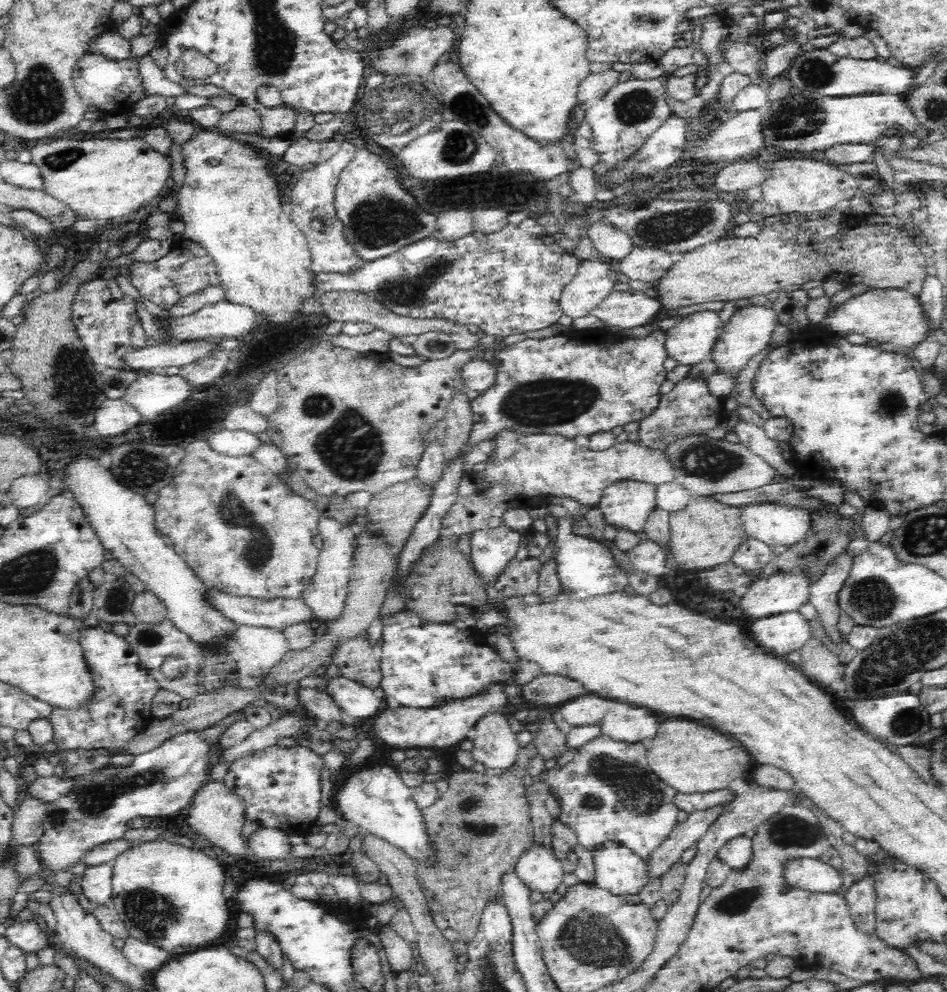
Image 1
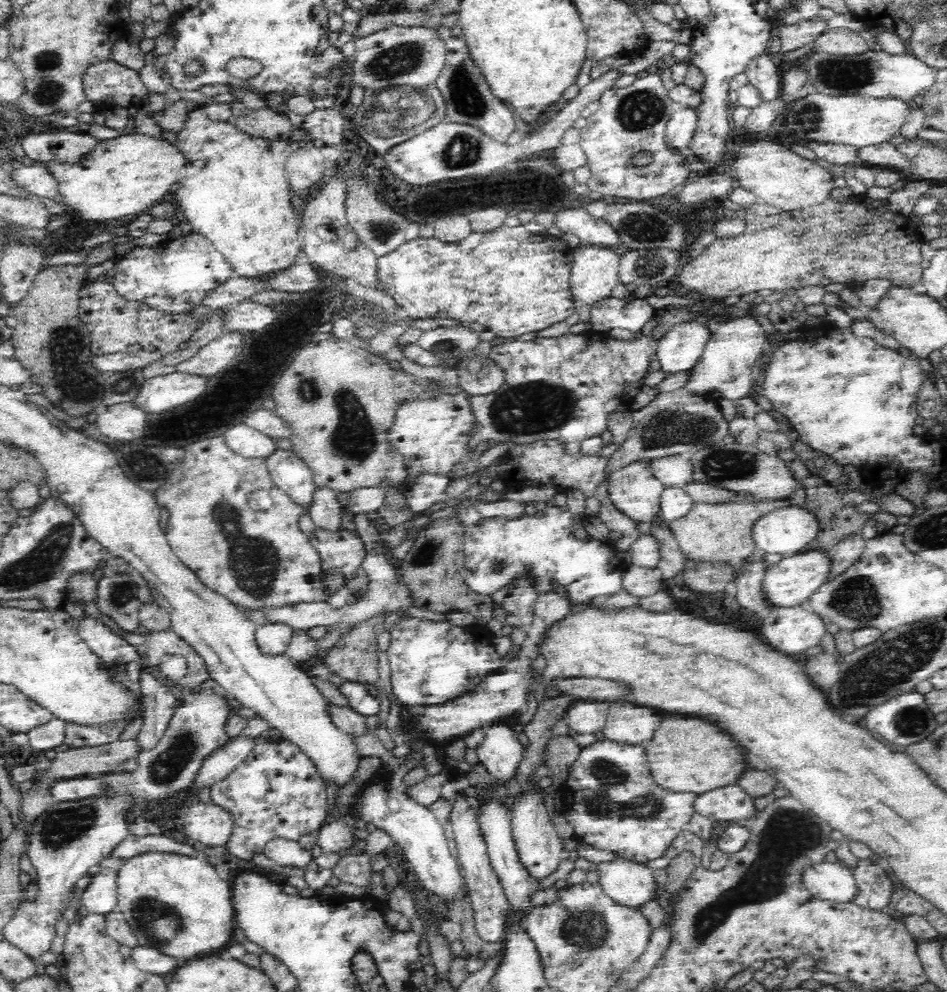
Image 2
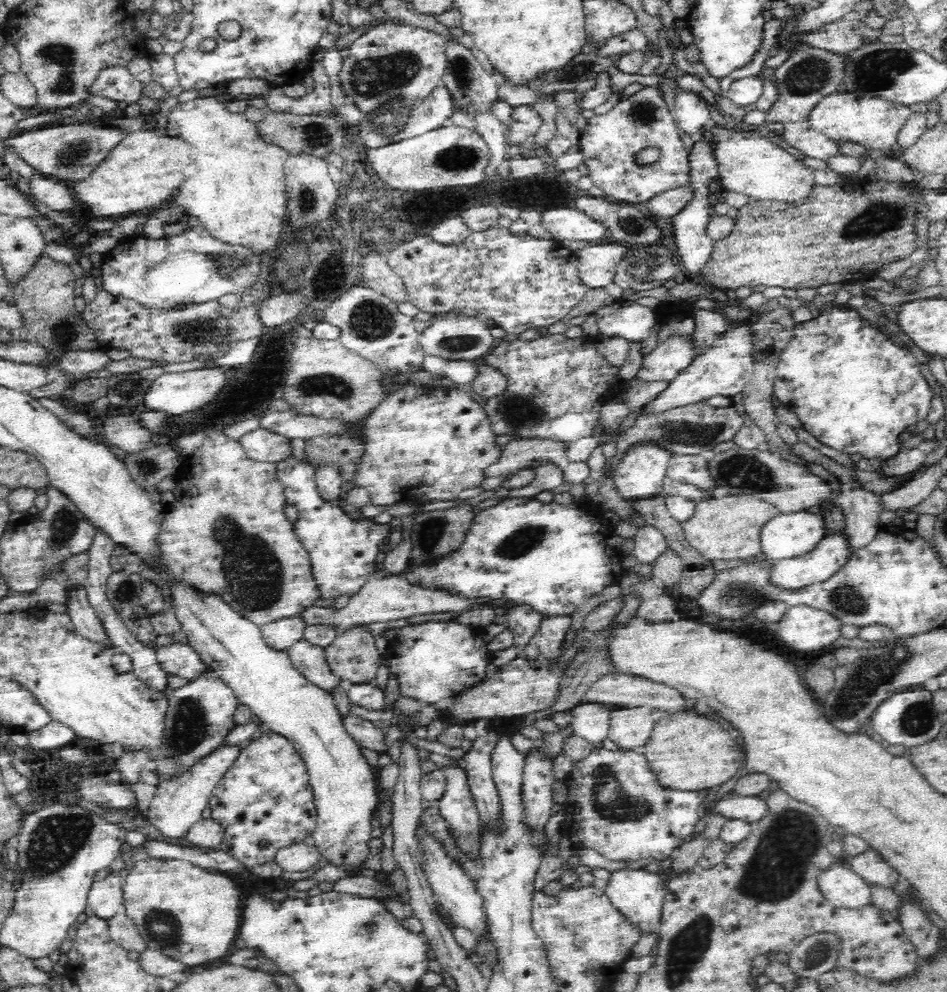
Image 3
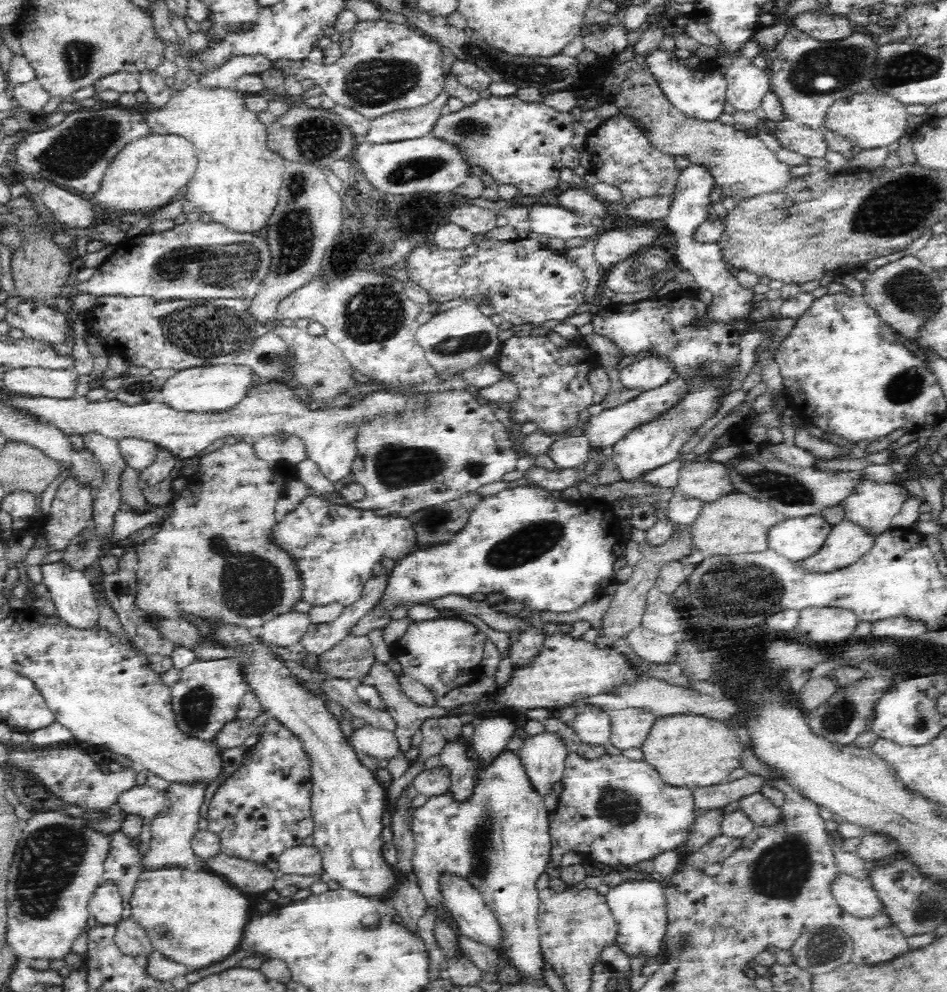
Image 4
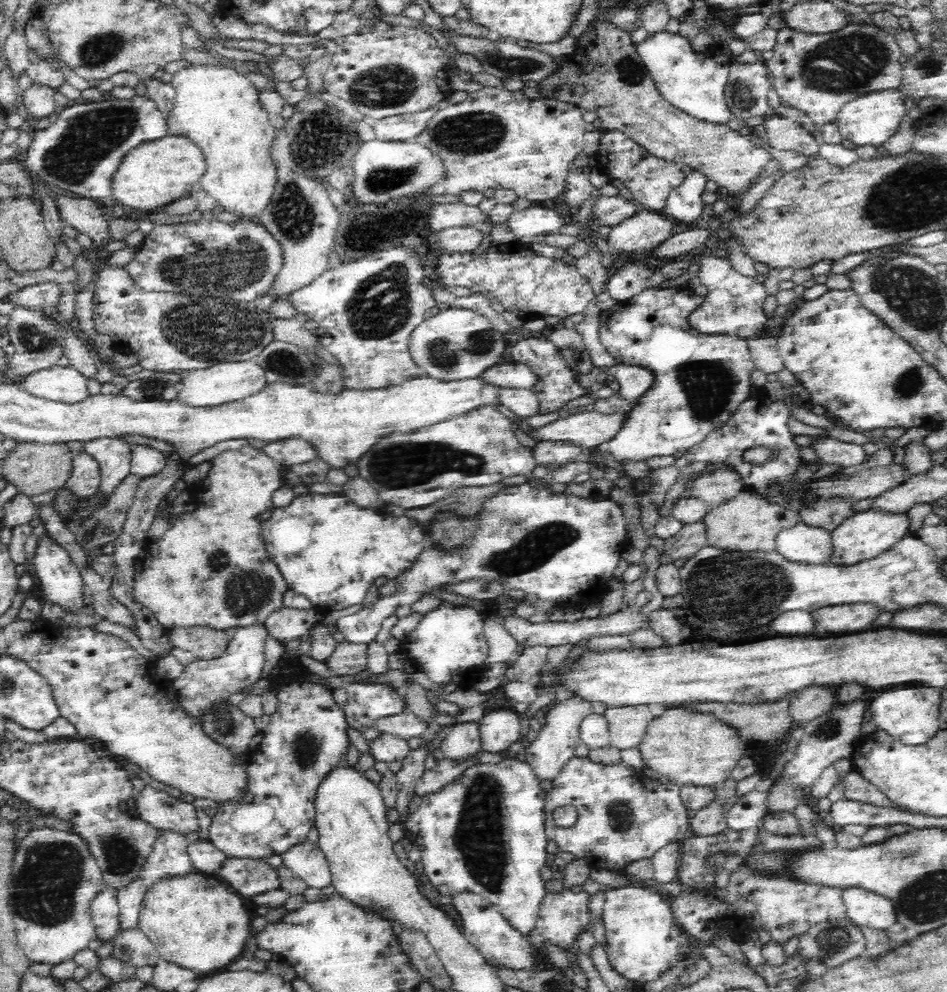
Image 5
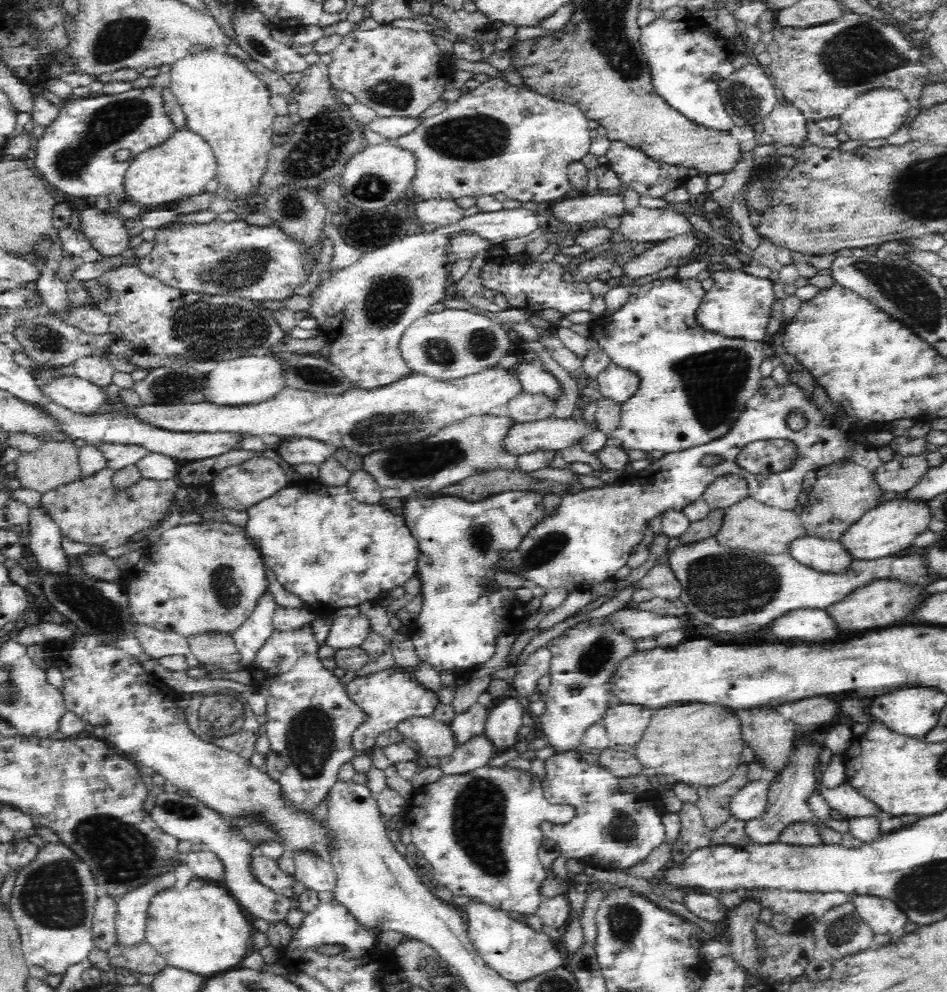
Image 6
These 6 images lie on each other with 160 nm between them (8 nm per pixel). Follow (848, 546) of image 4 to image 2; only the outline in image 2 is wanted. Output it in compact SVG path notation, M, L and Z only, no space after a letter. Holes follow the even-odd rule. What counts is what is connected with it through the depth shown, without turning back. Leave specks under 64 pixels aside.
M812 548L808 552L798 552L790 557L783 557L776 564L768 567L761 582L761 592L767 608L794 608L801 606L812 594L816 594L820 586L826 583L831 554L832 550L824 554L818 548Z

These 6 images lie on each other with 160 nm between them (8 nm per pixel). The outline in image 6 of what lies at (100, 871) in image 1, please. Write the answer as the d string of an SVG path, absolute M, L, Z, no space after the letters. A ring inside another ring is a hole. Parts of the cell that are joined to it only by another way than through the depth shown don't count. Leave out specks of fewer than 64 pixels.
M112 895L96 899L93 914L94 946L108 950L118 943L116 933L117 899Z

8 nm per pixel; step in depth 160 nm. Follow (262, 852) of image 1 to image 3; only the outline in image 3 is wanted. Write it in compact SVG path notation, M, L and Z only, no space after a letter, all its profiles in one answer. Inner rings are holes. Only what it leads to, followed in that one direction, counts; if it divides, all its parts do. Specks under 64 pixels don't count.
M302 841L278 849L275 862L282 868L285 876L296 872L308 871L321 859L314 846L306 846Z

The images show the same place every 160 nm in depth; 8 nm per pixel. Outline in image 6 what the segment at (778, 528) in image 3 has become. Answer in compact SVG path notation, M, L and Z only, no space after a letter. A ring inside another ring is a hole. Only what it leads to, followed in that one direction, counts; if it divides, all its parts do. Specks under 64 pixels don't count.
M818 535L793 538L788 543L787 551L796 562L819 571L843 571L853 561L839 540L820 538Z

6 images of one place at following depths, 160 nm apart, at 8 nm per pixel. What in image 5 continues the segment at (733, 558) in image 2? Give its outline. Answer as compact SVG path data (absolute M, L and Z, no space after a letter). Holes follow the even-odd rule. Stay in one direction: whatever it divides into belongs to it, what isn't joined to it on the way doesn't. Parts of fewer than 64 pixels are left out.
M745 489L728 502L710 507L701 522L705 526L705 541L708 546L725 551L754 552L774 551L776 533L784 527L795 525L798 520L793 511L770 503L756 492Z

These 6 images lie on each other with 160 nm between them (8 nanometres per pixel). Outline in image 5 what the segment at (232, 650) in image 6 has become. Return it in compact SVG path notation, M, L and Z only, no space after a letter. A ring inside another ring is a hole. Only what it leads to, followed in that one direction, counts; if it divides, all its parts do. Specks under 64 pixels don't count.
M187 626L169 629L168 636L173 647L192 652L198 659L211 659L226 650L234 630Z

